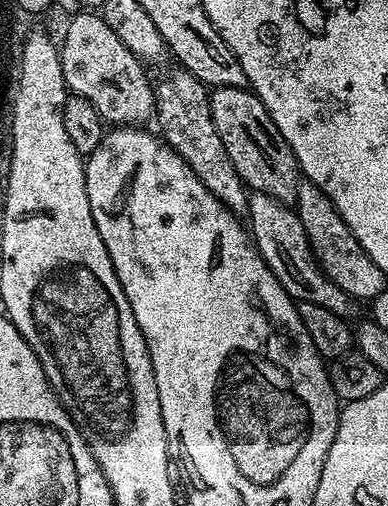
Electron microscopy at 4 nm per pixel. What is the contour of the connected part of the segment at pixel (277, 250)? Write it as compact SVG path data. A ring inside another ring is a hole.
M254 192L250 194L248 212L245 217L248 219L248 233L254 247L258 250L259 256L266 261L268 268L276 276L276 280L280 280L280 284L290 294L291 298L298 302L311 302L320 308L328 308L328 312L333 314L345 315L347 313L346 309L352 306L351 299L346 297L345 292L339 286L332 284L330 277L318 265L317 258L310 251L310 245L304 232L304 224L300 224L297 209L291 208L272 196Z

